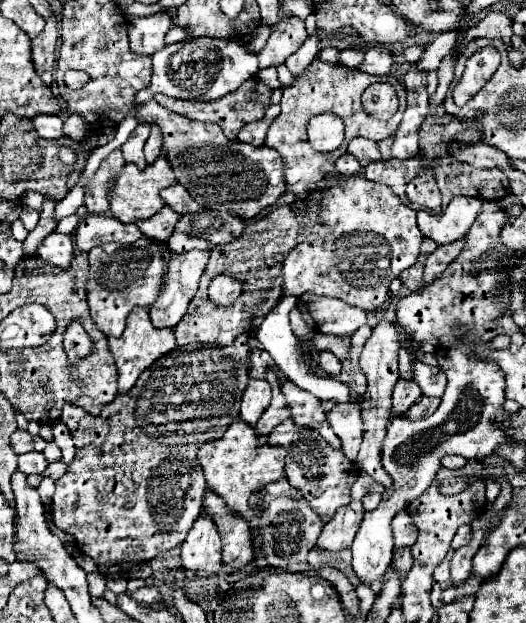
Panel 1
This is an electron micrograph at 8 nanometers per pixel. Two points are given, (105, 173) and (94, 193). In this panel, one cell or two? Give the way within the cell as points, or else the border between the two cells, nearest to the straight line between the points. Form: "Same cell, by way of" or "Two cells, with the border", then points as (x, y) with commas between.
Same cell, by way of (98, 184)

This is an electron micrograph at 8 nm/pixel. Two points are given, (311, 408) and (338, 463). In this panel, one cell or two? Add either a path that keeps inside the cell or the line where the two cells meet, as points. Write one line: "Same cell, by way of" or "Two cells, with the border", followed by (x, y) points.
Two cells, with the border (290, 418), (298, 428), (314, 429), (321, 434), (321, 437), (331, 447), (342, 450)

